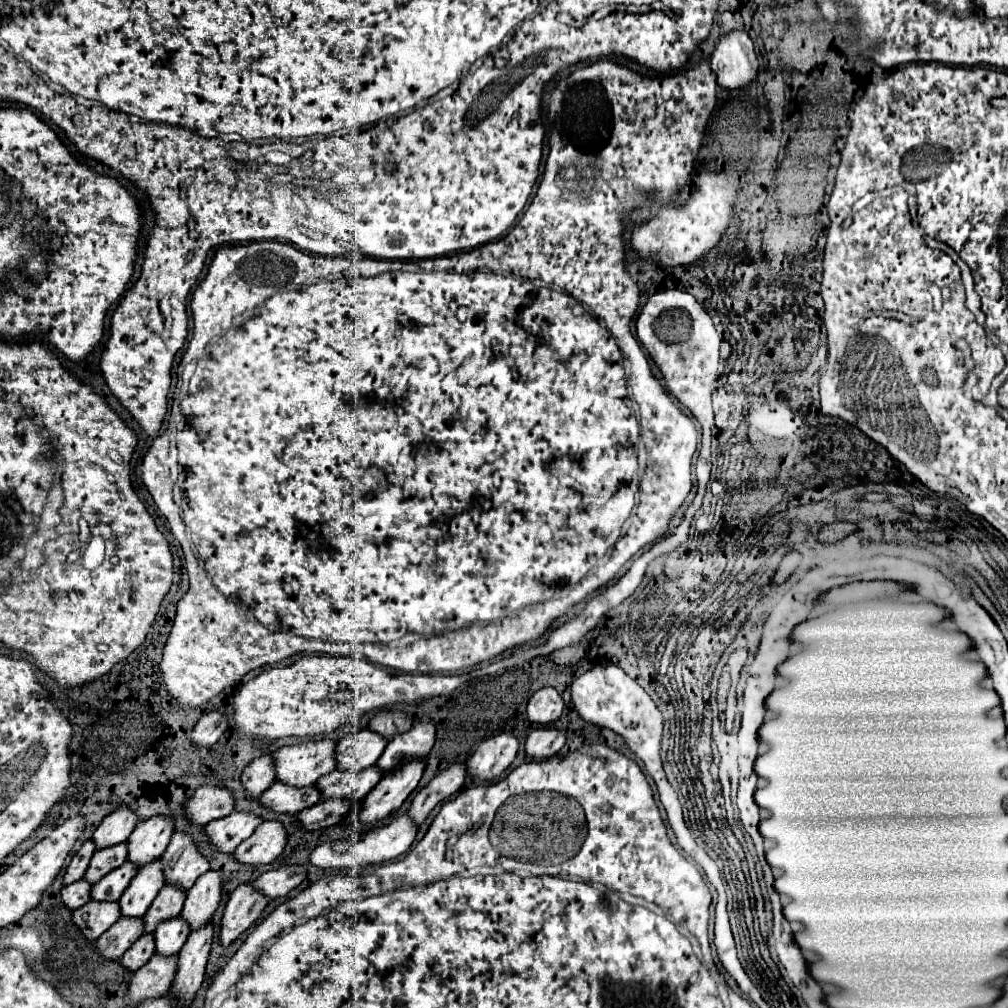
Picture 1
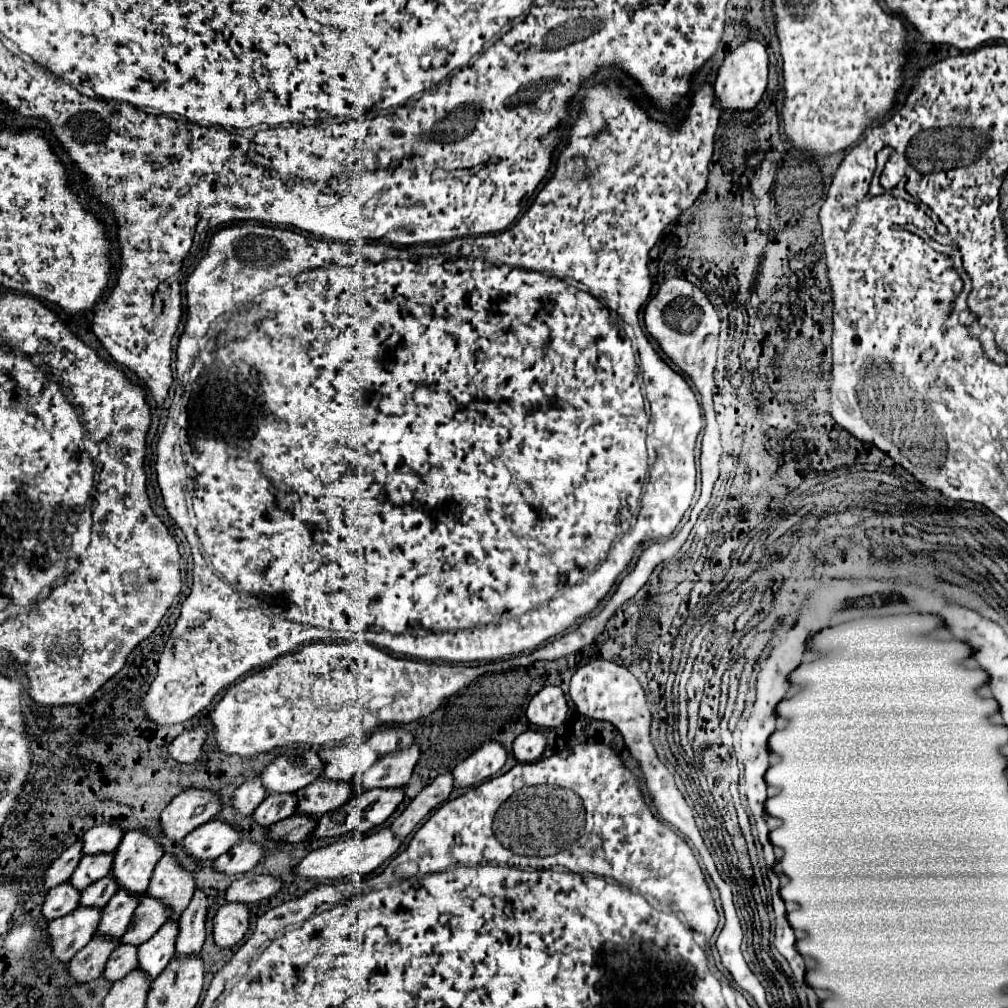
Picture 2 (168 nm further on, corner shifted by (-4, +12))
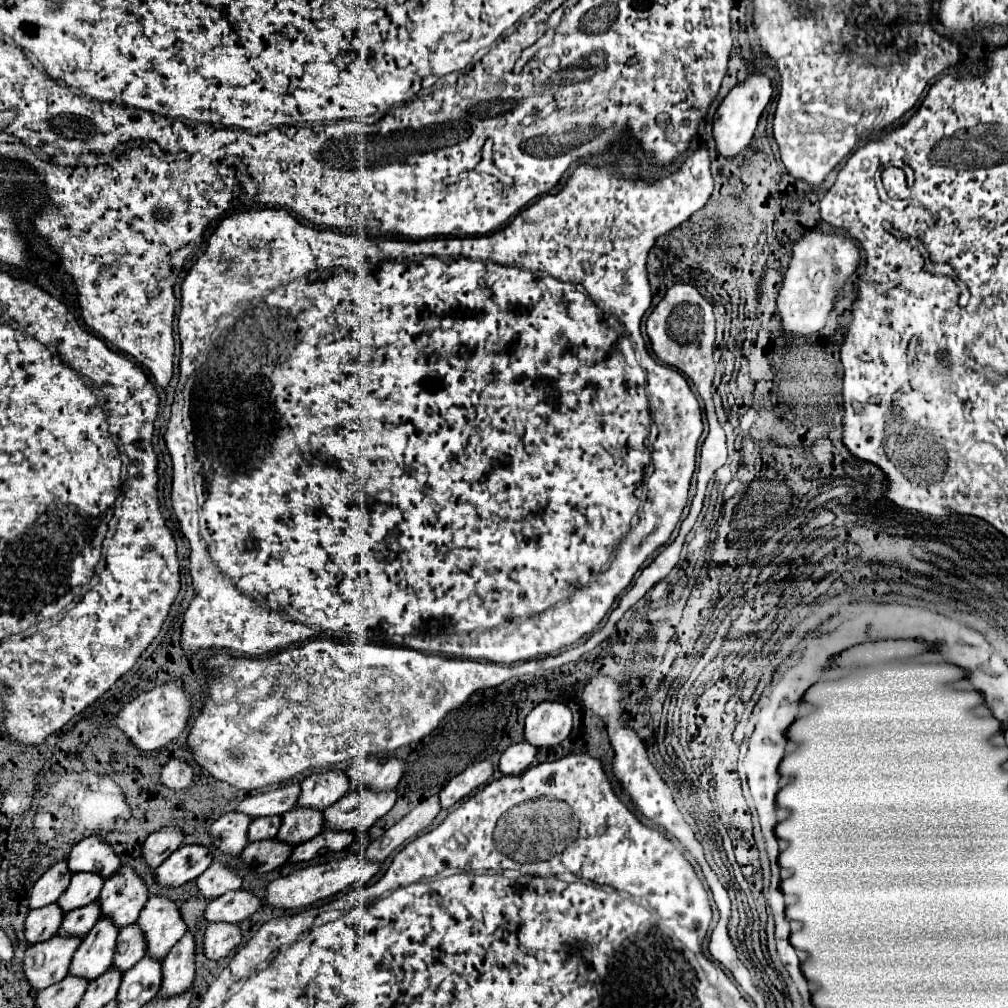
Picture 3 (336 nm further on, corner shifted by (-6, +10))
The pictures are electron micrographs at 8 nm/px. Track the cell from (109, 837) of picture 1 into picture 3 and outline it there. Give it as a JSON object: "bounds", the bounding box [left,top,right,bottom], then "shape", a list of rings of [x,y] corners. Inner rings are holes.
{"bounds":[69,836,119,878],"shape":[[[87,836],[79,844],[75,844],[69,854],[71,872],[99,872],[107,878],[117,872],[119,864],[119,854],[101,836]]]}

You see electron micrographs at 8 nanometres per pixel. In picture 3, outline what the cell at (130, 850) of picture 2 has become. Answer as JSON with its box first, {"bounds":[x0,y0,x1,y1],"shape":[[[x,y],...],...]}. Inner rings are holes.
{"bounds":[99,864,149,928],"shape":[[[121,864],[121,868],[105,880],[99,896],[103,916],[113,918],[119,928],[137,920],[145,900],[149,900],[147,884],[131,864]]]}

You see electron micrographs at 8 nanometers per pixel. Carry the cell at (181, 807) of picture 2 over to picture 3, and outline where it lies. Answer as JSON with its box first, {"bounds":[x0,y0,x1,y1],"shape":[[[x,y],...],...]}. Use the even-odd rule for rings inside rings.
{"bounds":[143,826,185,868],"shape":[[[165,826],[165,828],[153,832],[143,844],[145,862],[151,868],[157,868],[171,852],[175,852],[183,844],[183,840],[185,840],[185,832],[181,828]]]}

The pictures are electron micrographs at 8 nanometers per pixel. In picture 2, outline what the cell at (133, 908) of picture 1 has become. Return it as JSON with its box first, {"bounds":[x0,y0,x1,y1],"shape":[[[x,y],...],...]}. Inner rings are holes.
{"bounds":[97,894,139,938],"shape":[[[115,894],[107,906],[101,910],[101,920],[97,926],[97,936],[121,938],[131,922],[131,914],[139,902],[131,902],[127,894]]]}

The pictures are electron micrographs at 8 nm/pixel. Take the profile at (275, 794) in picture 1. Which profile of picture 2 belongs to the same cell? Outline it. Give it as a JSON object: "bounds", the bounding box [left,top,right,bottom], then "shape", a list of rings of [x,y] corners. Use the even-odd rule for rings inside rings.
{"bounds":[253,794,295,828],"shape":[[[269,794],[253,812],[253,820],[259,826],[269,828],[275,822],[293,816],[293,812],[295,812],[295,794]]]}

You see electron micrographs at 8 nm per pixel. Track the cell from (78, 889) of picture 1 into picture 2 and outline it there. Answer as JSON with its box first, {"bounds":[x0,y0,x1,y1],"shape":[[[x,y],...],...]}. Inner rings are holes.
{"bounds":[41,882,79,922],"shape":[[[65,882],[47,892],[41,914],[47,922],[51,922],[55,918],[61,918],[61,916],[73,912],[77,906],[79,906],[79,890],[71,888],[69,882]]]}

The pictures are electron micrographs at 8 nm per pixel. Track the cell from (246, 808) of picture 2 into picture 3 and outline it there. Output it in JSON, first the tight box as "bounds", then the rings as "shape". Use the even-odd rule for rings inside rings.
{"bounds":[211,810,251,854],"shape":[[[231,810],[223,814],[213,826],[211,834],[215,836],[215,846],[221,848],[225,854],[241,854],[247,846],[247,828],[251,820],[243,812]]]}

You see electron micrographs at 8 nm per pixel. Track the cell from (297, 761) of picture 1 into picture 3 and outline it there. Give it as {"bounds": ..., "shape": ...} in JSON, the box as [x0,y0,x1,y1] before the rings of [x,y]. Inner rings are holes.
{"bounds":[237,782,301,818],"shape":[[[289,782],[289,784],[283,784],[277,790],[247,796],[245,800],[239,802],[237,810],[245,812],[251,818],[283,816],[287,810],[291,810],[297,804],[297,792],[301,792],[299,782]]]}

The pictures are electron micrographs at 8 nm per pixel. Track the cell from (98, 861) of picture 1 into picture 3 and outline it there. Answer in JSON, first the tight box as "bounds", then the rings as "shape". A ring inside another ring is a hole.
{"bounds":[57,872,103,912],"shape":[[[75,872],[71,876],[69,888],[61,894],[57,904],[63,908],[63,912],[81,908],[81,906],[97,900],[97,892],[101,892],[101,884],[103,884],[103,876],[97,876],[93,872],[91,874]]]}

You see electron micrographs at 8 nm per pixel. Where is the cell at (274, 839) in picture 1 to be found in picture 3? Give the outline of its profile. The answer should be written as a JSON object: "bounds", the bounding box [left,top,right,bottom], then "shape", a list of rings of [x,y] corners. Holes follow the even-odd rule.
{"bounds":[197,862,243,898],"shape":[[[215,862],[197,878],[197,886],[201,896],[219,898],[229,890],[239,890],[243,886],[243,878],[229,864]]]}

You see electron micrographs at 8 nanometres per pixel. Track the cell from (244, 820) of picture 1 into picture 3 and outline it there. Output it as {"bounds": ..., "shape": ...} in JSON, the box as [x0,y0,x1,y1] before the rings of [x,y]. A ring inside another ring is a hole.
{"bounds":[155,844,213,886],"shape":[[[183,844],[157,870],[155,876],[163,886],[181,886],[195,880],[213,862],[211,850],[201,844]]]}

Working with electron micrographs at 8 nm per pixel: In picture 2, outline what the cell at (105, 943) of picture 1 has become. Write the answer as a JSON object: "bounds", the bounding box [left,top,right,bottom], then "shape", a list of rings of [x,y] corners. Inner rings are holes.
{"bounds":[67,936,119,984],"shape":[[[95,936],[67,964],[69,976],[77,984],[87,984],[87,982],[99,978],[101,972],[103,972],[105,962],[111,956],[111,952],[115,950],[115,946],[119,946],[119,940],[113,940],[113,938],[107,938],[107,936]]]}

